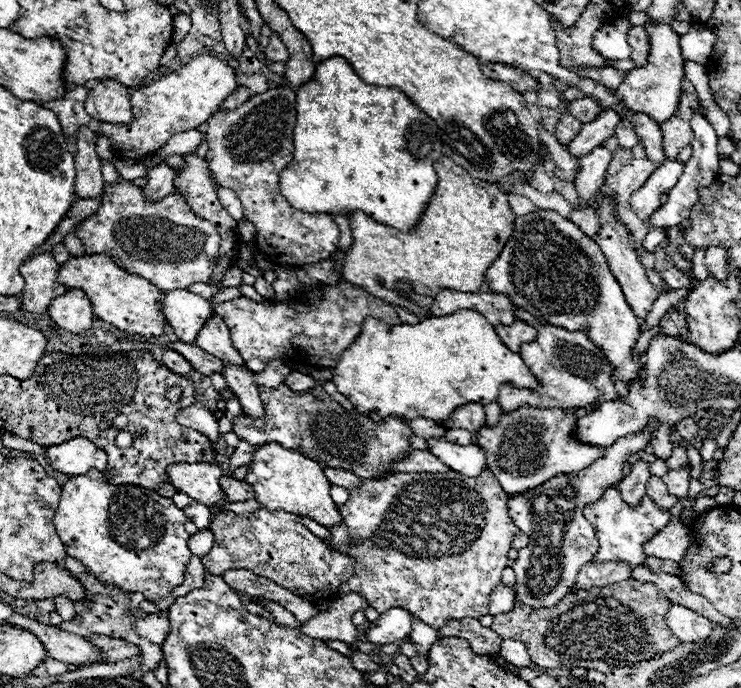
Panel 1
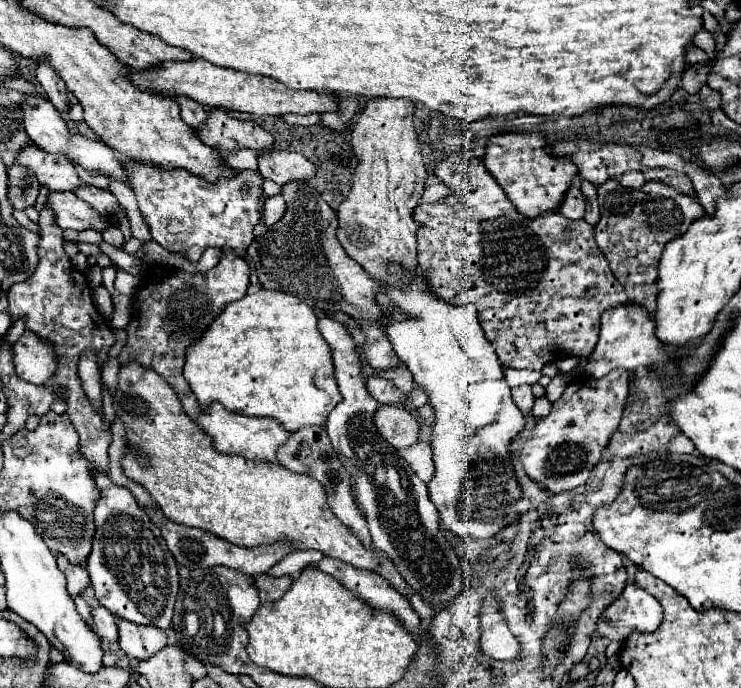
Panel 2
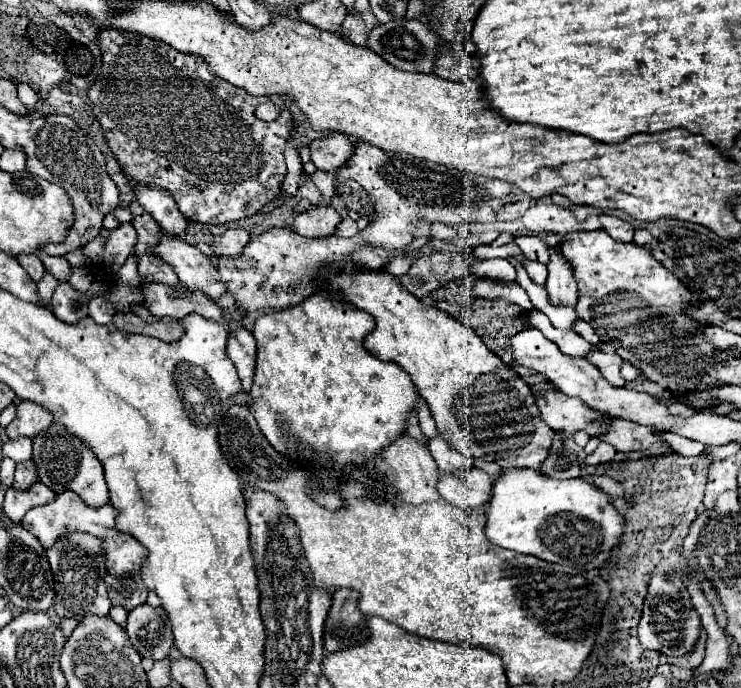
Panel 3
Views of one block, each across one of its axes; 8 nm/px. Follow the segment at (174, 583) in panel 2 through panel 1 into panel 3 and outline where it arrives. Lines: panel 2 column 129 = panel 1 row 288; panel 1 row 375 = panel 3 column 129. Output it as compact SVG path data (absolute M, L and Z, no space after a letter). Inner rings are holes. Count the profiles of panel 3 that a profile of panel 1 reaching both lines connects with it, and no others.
M142 604L128 614L126 634L140 656L162 660L172 648L172 628L166 610Z

